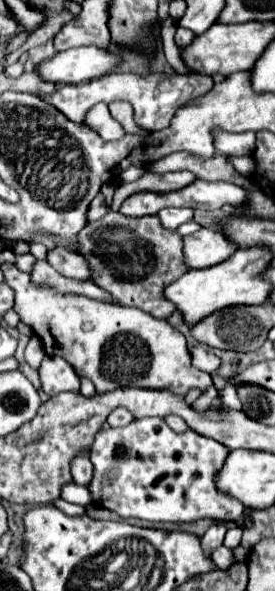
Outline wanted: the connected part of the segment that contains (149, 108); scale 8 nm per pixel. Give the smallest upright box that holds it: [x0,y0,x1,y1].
[37,73,213,131]

